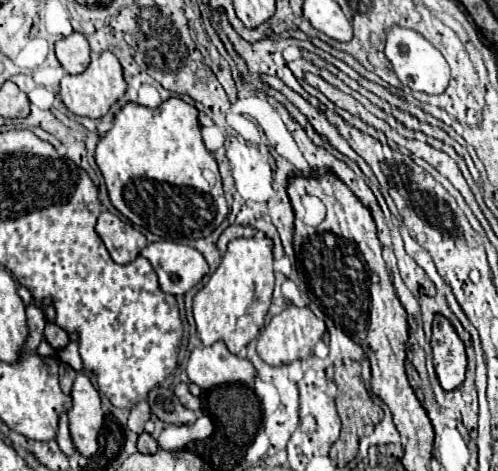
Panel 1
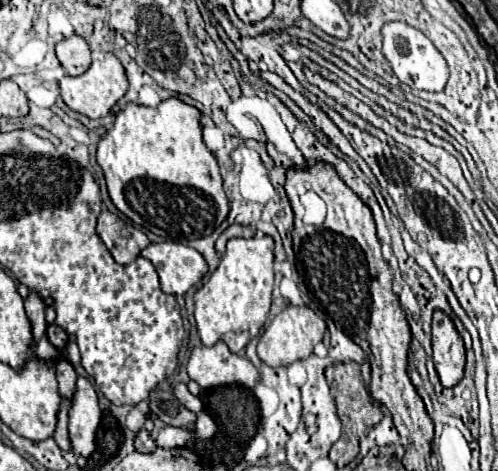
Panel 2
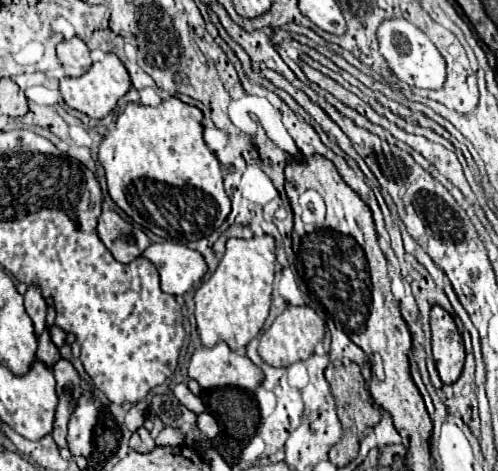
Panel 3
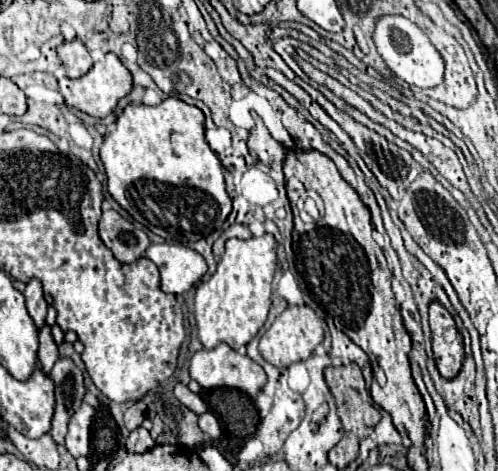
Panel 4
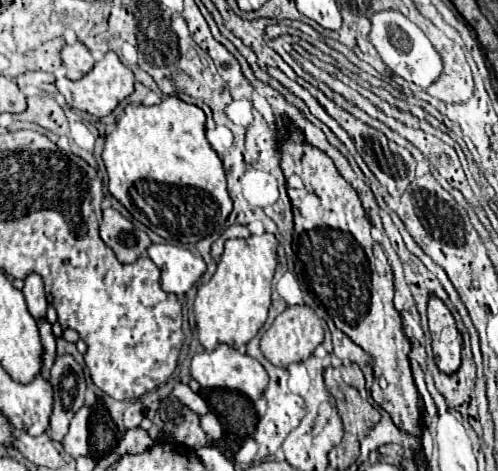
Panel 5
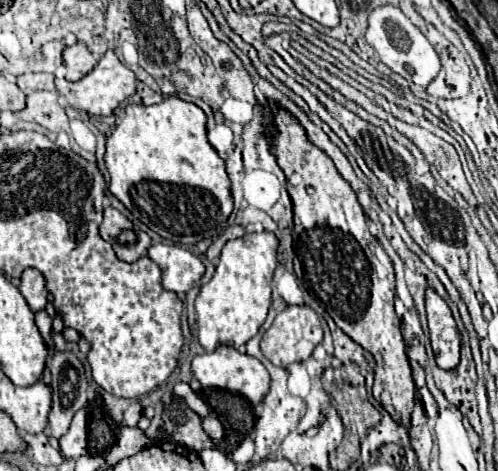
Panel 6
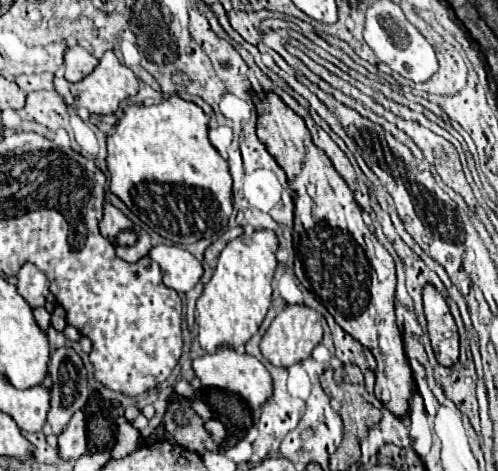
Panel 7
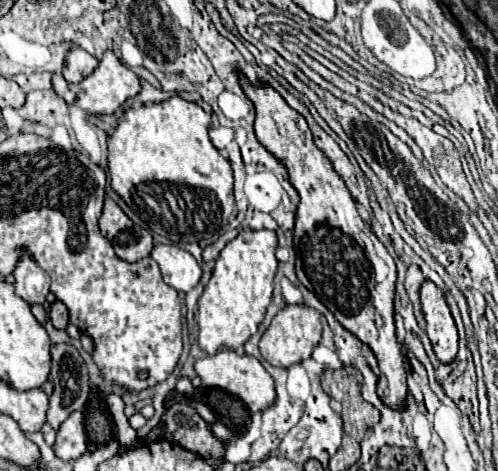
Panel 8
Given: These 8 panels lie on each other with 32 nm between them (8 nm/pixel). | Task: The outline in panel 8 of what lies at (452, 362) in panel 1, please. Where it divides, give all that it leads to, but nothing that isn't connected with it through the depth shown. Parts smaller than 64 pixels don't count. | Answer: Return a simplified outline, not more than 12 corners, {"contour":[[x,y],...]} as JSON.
{"contour":[[424,282],[426,332],[442,364],[458,354],[458,330],[444,294]]}

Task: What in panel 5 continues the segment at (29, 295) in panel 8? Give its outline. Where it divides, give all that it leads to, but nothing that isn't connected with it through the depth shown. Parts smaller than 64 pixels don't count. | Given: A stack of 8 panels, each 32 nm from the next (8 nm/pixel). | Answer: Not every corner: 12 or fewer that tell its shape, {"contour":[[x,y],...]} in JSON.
{"contour":[[30,274],[24,280],[24,298],[34,320],[46,316],[42,278]]}

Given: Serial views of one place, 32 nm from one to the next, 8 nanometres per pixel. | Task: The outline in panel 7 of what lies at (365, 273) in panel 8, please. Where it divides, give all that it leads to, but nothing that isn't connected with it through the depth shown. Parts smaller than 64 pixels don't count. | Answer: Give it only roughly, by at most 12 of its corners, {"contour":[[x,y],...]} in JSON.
{"contour":[[274,94],[258,138],[296,200],[296,276],[374,354],[404,420],[412,370],[394,260],[354,192]]}

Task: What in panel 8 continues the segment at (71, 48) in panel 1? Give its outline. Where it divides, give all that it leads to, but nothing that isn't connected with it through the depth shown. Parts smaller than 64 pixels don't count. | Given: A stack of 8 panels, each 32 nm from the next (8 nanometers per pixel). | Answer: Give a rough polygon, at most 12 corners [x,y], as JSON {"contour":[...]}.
{"contour":[[74,46],[66,54],[64,78],[80,82],[94,72],[98,60]]}

